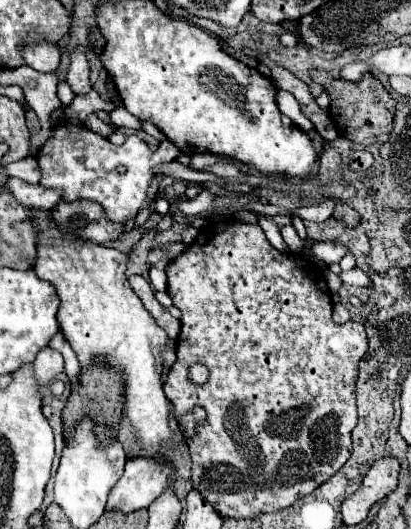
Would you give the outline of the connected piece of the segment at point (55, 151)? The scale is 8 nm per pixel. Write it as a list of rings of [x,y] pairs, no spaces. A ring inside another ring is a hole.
[[[62,123],[54,129],[54,135],[44,143],[44,147],[38,153],[38,163],[42,167],[42,185],[62,189],[64,201],[78,201],[88,199],[96,201],[104,207],[110,221],[126,223],[130,217],[136,217],[144,199],[146,189],[150,185],[150,179],[154,177],[152,167],[164,165],[174,161],[180,155],[178,147],[164,139],[156,151],[150,151],[148,145],[136,137],[126,137],[124,145],[112,145],[106,137],[92,133],[90,129],[82,125]],[[126,165],[126,173],[118,173],[116,167]]]

